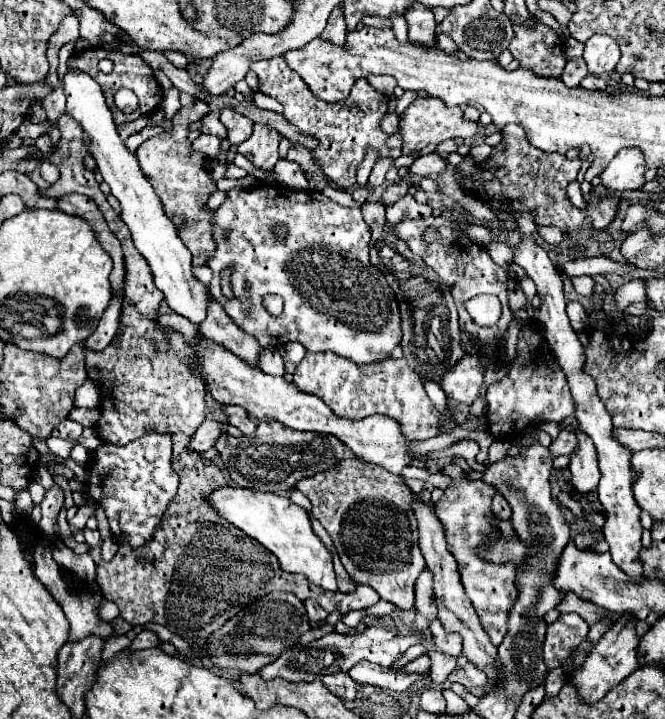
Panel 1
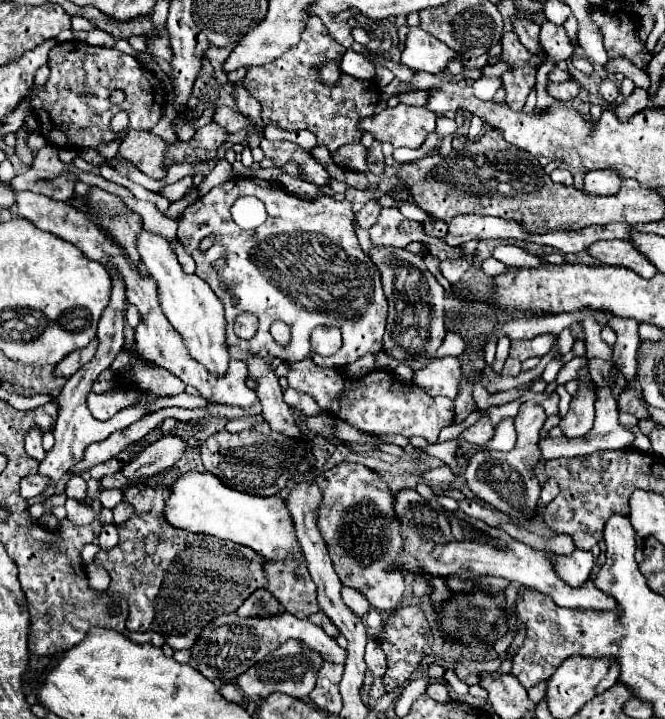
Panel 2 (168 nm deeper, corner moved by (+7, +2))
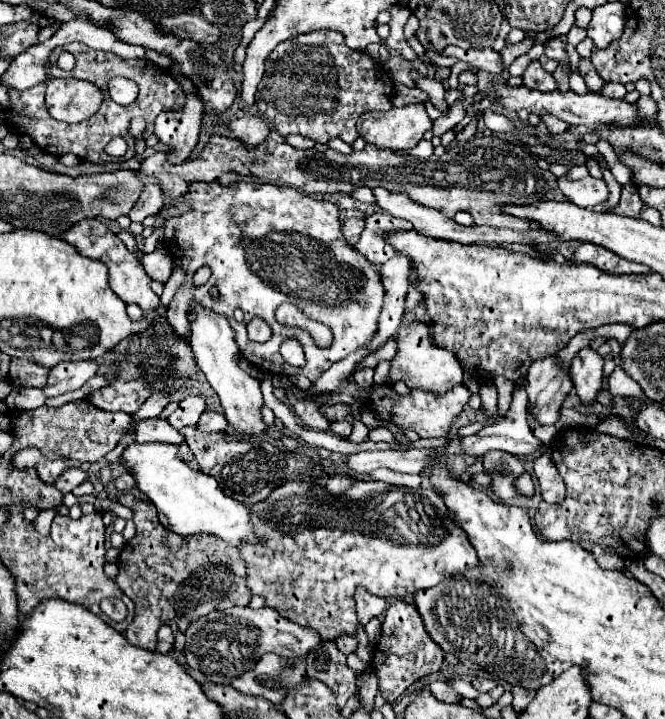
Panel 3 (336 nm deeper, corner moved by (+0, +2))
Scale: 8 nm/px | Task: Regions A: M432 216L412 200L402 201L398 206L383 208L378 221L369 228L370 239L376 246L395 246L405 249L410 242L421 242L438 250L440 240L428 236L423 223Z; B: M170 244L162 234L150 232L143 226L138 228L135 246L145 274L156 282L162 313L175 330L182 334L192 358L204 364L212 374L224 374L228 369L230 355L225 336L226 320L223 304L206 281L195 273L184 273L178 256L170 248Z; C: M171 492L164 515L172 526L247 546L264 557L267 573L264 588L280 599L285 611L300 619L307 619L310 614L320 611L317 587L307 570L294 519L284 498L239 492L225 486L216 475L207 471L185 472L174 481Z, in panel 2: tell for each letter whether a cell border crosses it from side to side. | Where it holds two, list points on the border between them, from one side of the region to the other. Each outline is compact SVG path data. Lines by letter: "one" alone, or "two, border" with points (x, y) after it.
A: two, border (398, 206), (401, 213), (408, 220), (416, 220), (421, 224)
B: one
C: two, border (303, 560), (297, 561), (289, 556), (285, 560), (265, 561)

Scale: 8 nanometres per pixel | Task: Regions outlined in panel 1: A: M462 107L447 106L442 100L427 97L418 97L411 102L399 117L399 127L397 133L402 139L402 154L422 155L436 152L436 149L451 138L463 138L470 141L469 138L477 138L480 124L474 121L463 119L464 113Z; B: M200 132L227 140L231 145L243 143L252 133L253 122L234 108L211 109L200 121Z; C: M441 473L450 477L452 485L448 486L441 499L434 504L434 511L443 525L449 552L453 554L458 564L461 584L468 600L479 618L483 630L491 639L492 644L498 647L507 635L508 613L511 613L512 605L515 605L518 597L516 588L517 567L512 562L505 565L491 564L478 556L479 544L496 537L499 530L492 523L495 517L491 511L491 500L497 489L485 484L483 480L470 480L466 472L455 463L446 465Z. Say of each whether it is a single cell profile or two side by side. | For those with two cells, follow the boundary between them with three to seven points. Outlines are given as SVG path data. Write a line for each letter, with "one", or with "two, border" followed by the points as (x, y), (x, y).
A: one
B: two, border (220, 110), (219, 118), (226, 129), (227, 137)
C: one

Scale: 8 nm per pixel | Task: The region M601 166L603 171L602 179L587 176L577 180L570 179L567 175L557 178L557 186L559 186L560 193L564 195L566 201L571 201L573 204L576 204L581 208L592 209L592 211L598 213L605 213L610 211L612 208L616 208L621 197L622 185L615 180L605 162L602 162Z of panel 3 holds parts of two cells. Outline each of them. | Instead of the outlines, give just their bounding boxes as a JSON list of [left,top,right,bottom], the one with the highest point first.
[[592,162,622,213],[557,175,609,209]]

